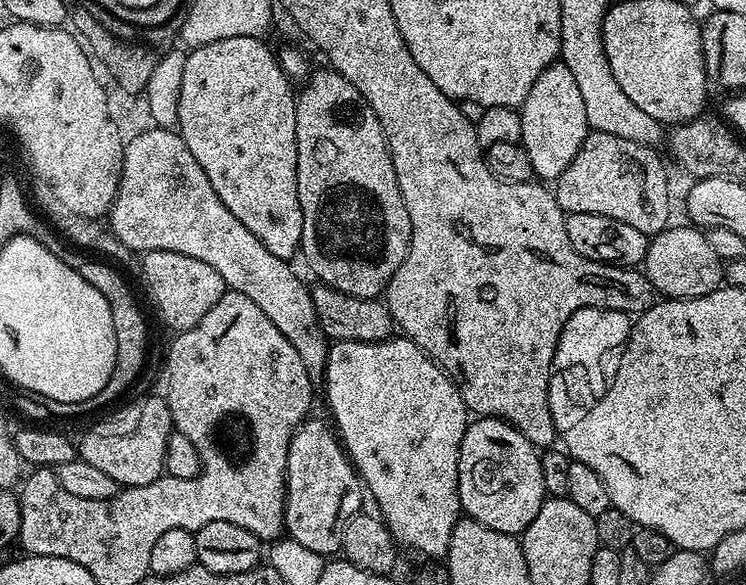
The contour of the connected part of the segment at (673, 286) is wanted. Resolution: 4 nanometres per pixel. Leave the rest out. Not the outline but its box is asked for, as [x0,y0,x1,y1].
[642,226,725,299]

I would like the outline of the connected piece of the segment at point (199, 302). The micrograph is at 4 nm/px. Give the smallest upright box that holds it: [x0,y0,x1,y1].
[140,250,226,334]

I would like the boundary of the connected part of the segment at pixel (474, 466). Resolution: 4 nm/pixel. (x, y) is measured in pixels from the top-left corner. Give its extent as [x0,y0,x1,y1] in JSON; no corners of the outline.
[458,418,546,537]

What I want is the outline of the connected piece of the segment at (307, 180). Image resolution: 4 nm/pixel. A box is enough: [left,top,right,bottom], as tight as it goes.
[296,66,412,300]

